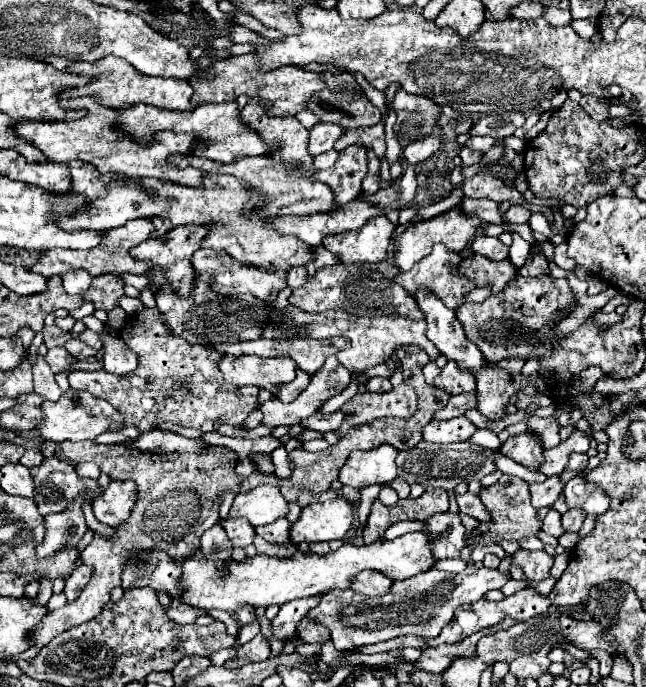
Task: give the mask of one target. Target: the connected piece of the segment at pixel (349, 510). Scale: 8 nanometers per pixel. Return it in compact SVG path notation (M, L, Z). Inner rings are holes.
M344 498L304 506L300 518L290 526L292 544L314 544L342 540L354 520L354 506Z

